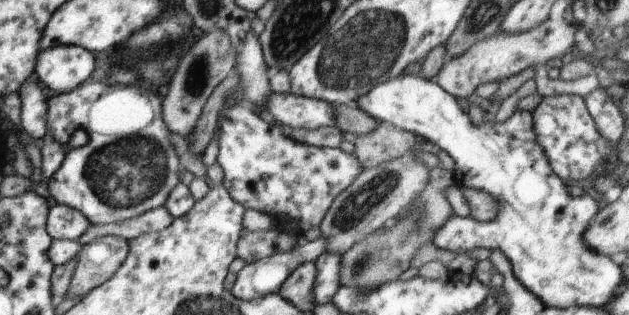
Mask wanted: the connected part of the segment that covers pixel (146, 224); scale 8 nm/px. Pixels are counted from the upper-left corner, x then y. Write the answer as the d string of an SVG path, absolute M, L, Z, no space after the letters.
M156 207L140 216L134 216L130 220L122 220L122 222L114 222L110 224L94 225L90 224L88 230L76 240L81 246L90 244L96 238L103 236L116 235L126 240L136 238L140 234L148 234L149 232L160 232L168 228L175 218L166 210L166 207Z

